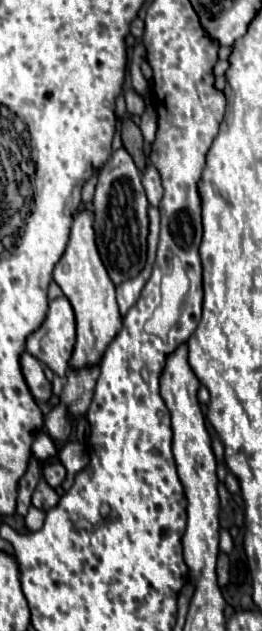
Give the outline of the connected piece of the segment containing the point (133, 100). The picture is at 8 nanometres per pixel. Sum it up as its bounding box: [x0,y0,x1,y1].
[125,90,143,116]

